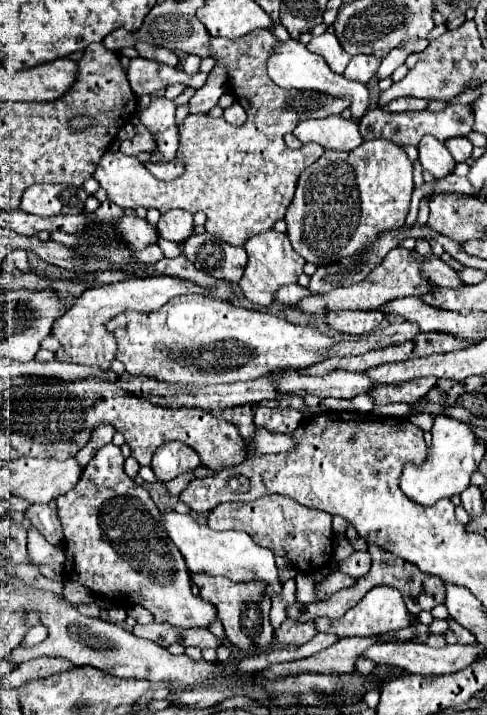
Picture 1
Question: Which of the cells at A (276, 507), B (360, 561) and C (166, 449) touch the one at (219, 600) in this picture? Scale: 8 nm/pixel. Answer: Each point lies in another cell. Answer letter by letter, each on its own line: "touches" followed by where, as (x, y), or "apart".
A: apart
B: apart
C: apart

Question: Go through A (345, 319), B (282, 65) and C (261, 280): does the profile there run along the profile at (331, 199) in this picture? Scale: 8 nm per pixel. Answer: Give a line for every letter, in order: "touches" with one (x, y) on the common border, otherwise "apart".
A: apart
B: apart
C: touches (293, 247)

